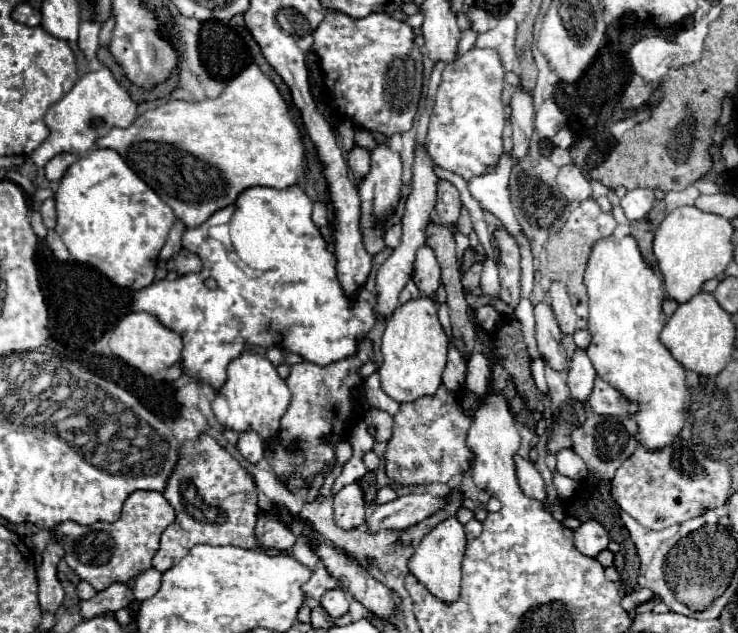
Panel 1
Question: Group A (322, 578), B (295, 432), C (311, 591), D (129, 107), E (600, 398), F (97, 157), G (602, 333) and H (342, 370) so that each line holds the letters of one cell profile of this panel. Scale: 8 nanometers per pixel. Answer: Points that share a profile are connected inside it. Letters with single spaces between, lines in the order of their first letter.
A C
B H
D
E
F
G

